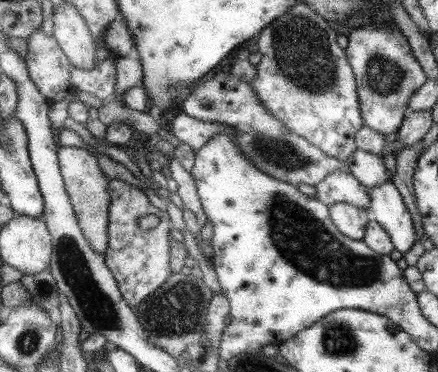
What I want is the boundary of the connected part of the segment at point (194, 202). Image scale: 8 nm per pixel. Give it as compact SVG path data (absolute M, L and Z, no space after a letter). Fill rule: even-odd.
M173 158L169 165L168 176L174 178L178 184L178 195L182 199L184 207L190 209L197 217L200 225L208 223L207 215L202 207L194 177L191 171L186 171L178 159Z

